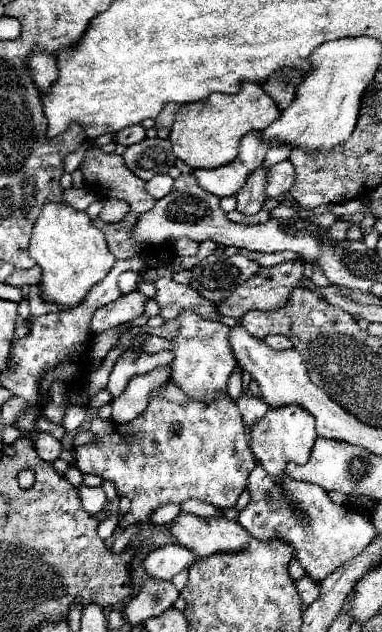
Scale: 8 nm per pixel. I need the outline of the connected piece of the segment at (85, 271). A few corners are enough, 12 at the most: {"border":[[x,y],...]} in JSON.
{"border":[[48,201],[32,229],[42,299],[76,307],[116,261],[90,215]]}

